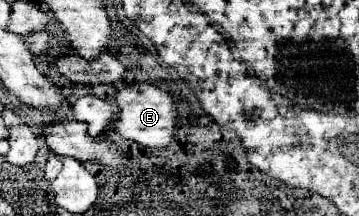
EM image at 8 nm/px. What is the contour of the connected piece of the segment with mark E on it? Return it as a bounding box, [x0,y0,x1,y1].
[115,83,179,147]

